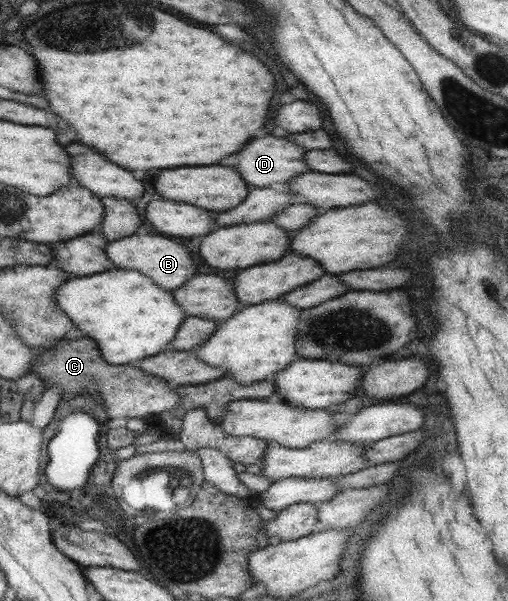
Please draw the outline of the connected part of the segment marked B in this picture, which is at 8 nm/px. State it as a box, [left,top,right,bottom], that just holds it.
[103,232,196,290]

